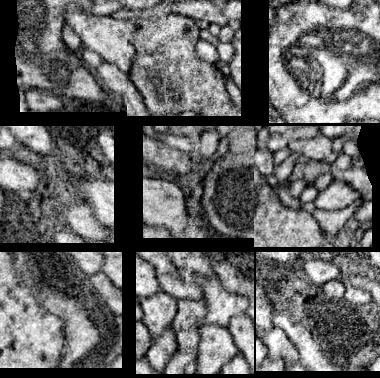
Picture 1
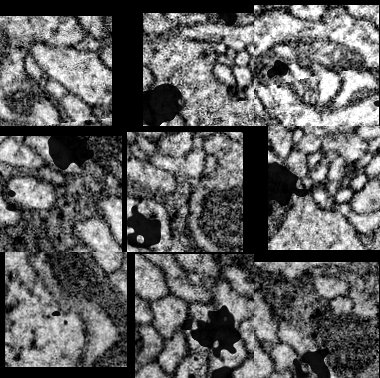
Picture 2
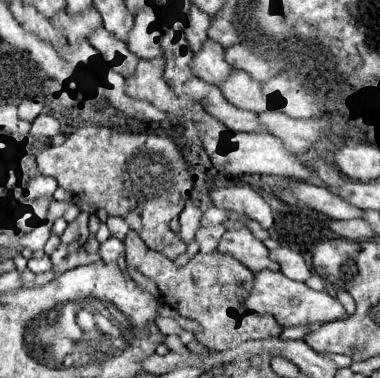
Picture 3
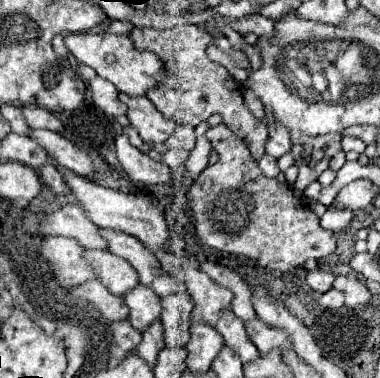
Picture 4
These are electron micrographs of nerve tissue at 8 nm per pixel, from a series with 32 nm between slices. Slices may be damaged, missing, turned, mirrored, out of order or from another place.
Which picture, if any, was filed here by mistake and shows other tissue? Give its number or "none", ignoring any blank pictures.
none

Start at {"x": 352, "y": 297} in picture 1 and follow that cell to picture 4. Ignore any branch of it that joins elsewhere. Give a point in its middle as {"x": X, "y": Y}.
{"x": 356, "y": 294}

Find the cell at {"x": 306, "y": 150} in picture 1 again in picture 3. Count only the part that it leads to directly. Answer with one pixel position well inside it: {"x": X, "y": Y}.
{"x": 62, "y": 260}

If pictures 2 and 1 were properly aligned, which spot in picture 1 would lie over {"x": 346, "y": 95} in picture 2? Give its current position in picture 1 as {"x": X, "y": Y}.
{"x": 350, "y": 87}

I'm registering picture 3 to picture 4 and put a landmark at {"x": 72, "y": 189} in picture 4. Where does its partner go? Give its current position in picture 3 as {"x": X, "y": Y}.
{"x": 306, "y": 166}

